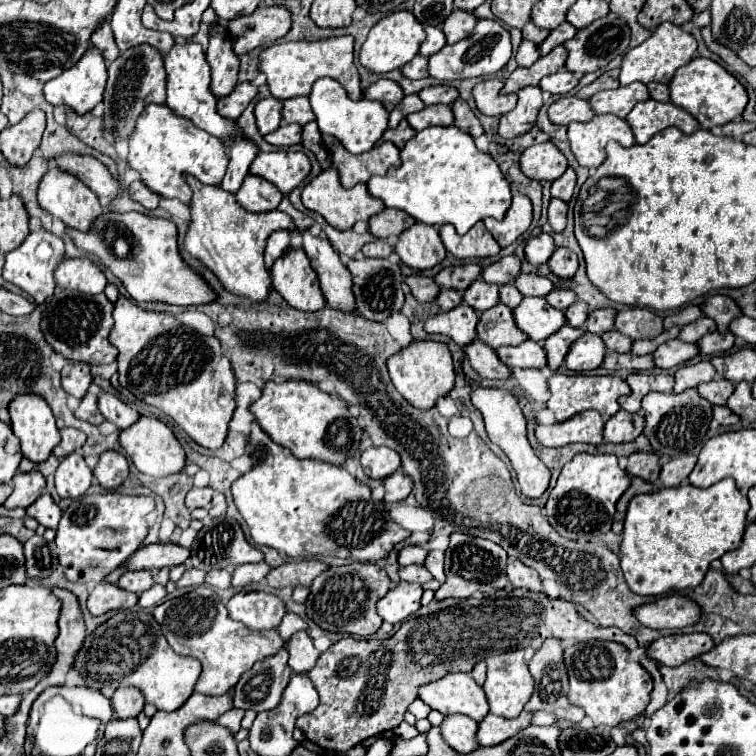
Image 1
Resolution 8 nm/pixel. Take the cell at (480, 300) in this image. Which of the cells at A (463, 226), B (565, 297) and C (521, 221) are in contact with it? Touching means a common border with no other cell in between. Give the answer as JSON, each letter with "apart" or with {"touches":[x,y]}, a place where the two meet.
{"A":"apart","B":"apart","C":"apart"}

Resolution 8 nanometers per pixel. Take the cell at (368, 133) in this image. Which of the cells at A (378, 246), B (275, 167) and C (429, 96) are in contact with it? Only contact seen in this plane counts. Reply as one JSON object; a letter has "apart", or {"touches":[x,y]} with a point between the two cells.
{"A":"apart","B":"apart","C":"apart"}

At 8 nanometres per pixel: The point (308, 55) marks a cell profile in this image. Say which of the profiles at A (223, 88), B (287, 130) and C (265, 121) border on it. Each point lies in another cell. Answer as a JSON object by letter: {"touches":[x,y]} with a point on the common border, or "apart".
{"A":"apart","B":"apart","C":{"touches":[276,98]}}

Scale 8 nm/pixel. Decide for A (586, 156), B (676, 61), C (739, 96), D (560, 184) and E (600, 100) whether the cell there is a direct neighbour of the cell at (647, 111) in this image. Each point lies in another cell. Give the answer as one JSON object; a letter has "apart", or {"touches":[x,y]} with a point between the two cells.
{"A":{"touches":[631,130]},"B":"apart","C":{"touches":[687,112]},"D":"apart","E":{"touches":[635,105]}}

